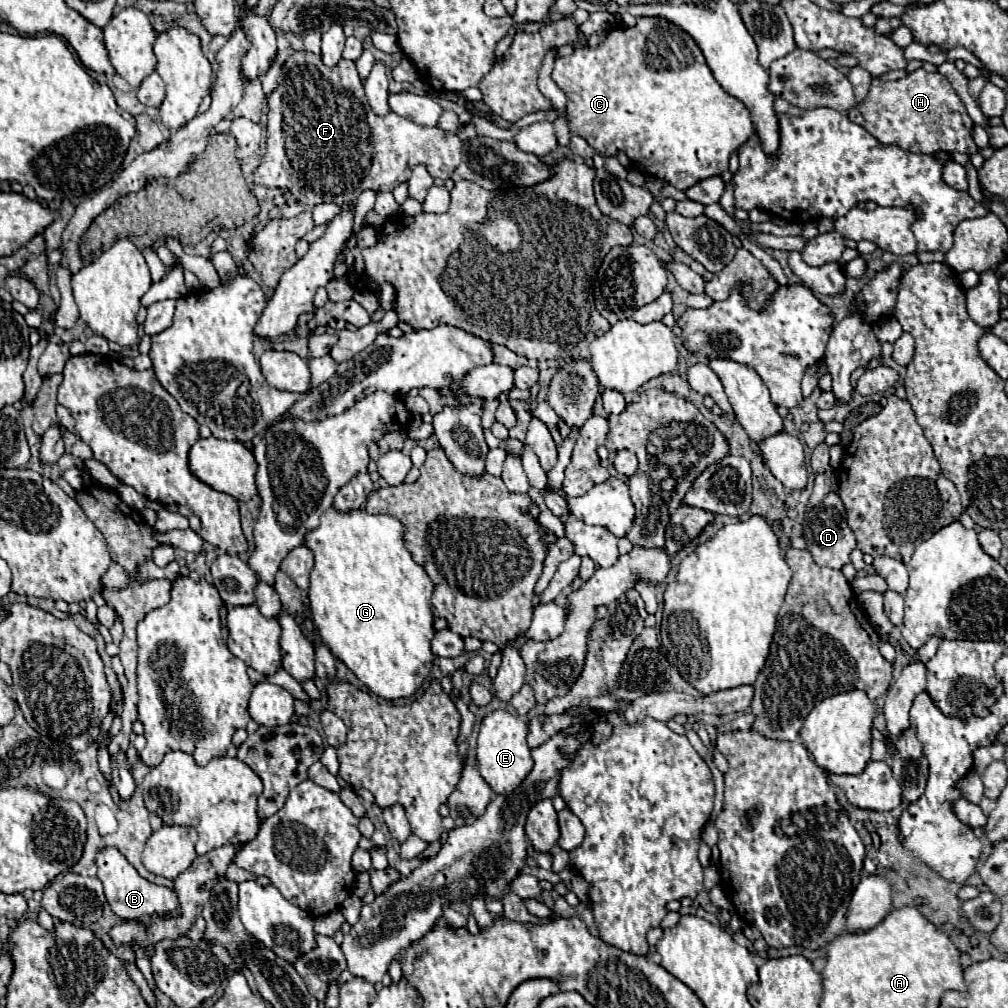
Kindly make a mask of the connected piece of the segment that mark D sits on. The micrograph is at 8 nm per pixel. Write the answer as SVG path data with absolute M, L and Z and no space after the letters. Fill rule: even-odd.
M829 492L825 500L817 506L813 506L807 512L805 524L803 524L803 538L807 542L807 550L813 554L815 562L819 566L829 566L829 568L843 568L849 562L851 550L857 546L853 530L847 526L847 514L841 498L835 492Z

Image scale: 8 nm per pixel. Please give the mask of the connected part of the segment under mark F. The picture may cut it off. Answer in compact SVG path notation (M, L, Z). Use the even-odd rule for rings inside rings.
M365 50L355 64L341 60L337 68L327 68L321 56L311 52L297 52L285 62L283 84L271 92L271 100L267 96L267 152L255 170L257 184L287 188L293 198L313 206L319 202L347 204L357 200L367 188L393 192L397 184L409 180L417 164L425 164L433 178L451 178L461 162L463 142L455 134L443 134L439 128L415 126L415 122L395 112L389 112L385 118L373 114L361 78L367 78L375 58ZM367 126L371 162L367 162Z

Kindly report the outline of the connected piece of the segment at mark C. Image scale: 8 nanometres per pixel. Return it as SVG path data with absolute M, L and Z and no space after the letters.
M639 18L637 20L637 26L633 28L613 28L605 42L601 42L597 48L579 48L575 50L571 56L565 56L565 58L557 58L555 60L555 68L553 68L553 74L551 78L555 80L555 84L565 92L567 96L567 114L569 114L569 128L571 128L571 134L577 134L581 138L587 140L589 146L593 146L601 156L617 156L617 152L625 152L627 158L631 160L633 168L639 170L641 174L649 174L649 176L657 176L657 178L665 178L671 186L679 188L679 190L687 190L691 188L695 182L701 182L705 178L711 178L711 176L721 176L725 170L727 170L727 162L729 162L729 156L741 146L747 142L747 138L751 134L755 134L755 126L751 122L751 116L749 116L749 110L745 108L745 104L741 100L737 100L735 96L727 94L719 84L717 80L713 78L699 46L695 44L695 40L683 32L681 28L677 28L675 24L667 22L667 20L661 20L661 18Z

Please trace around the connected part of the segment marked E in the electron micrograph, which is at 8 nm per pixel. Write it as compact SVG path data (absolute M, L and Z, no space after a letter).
M495 710L489 714L479 730L477 738L477 762L479 762L479 774L485 778L485 782L497 792L497 794L509 794L513 792L525 776L533 768L531 750L527 746L527 720L519 714L513 714L509 710Z

